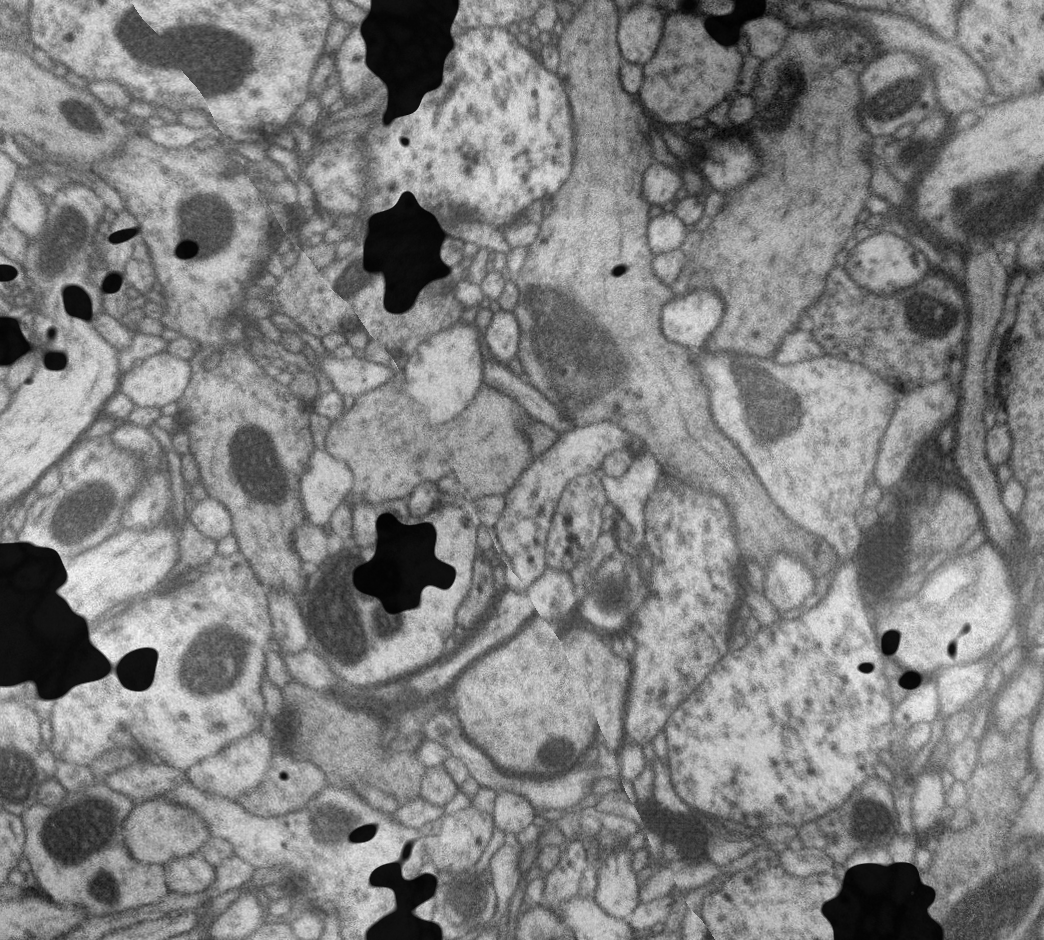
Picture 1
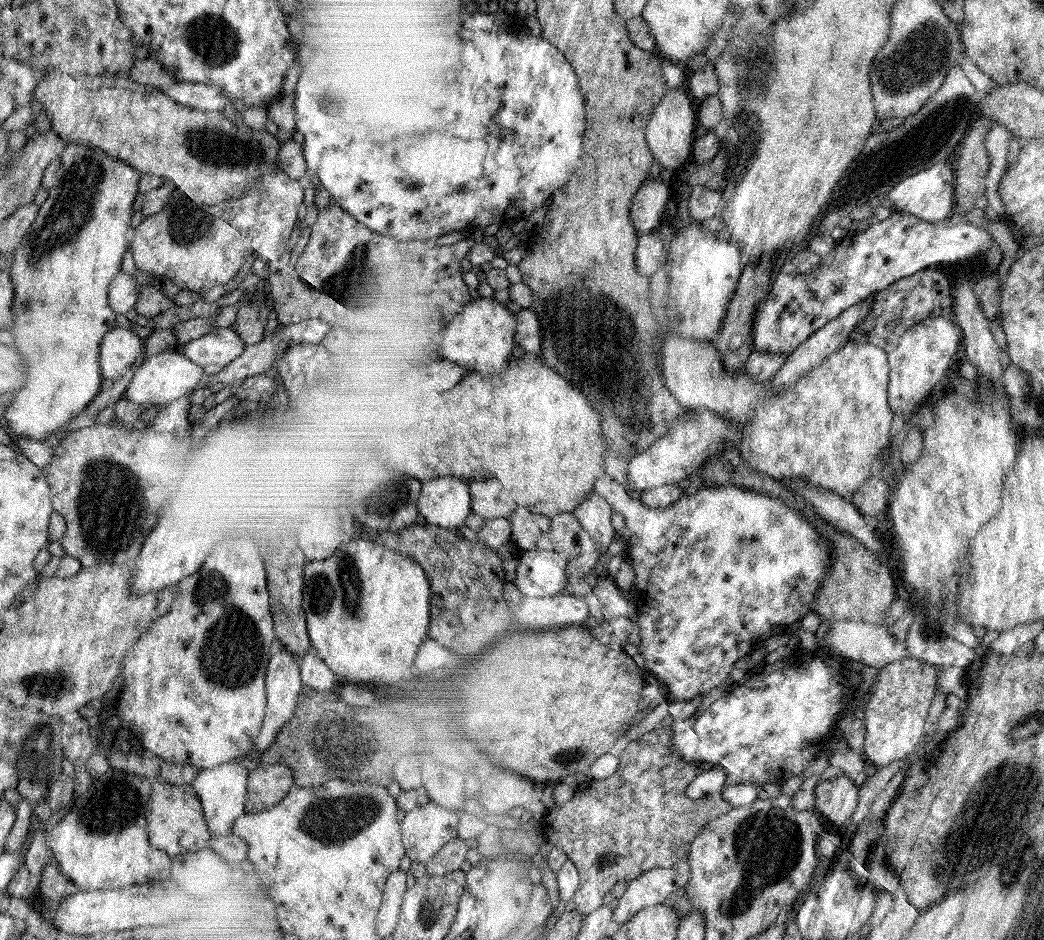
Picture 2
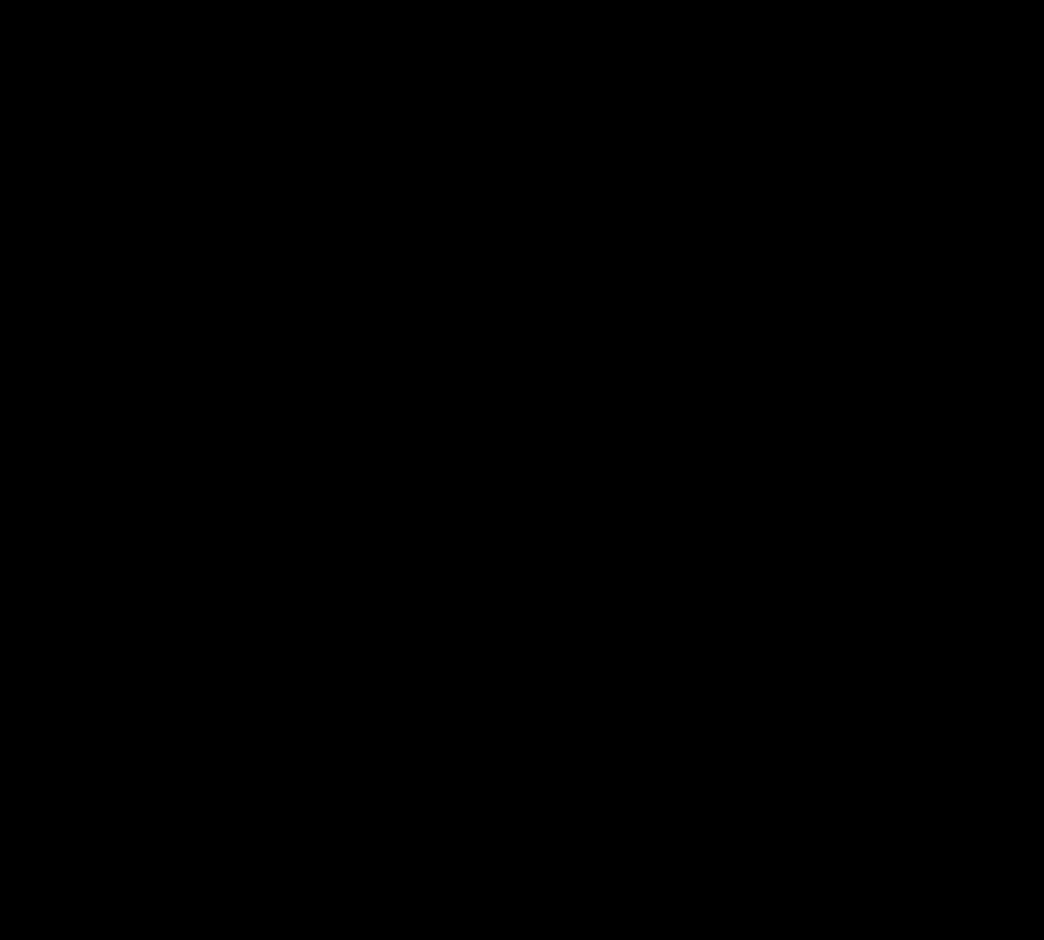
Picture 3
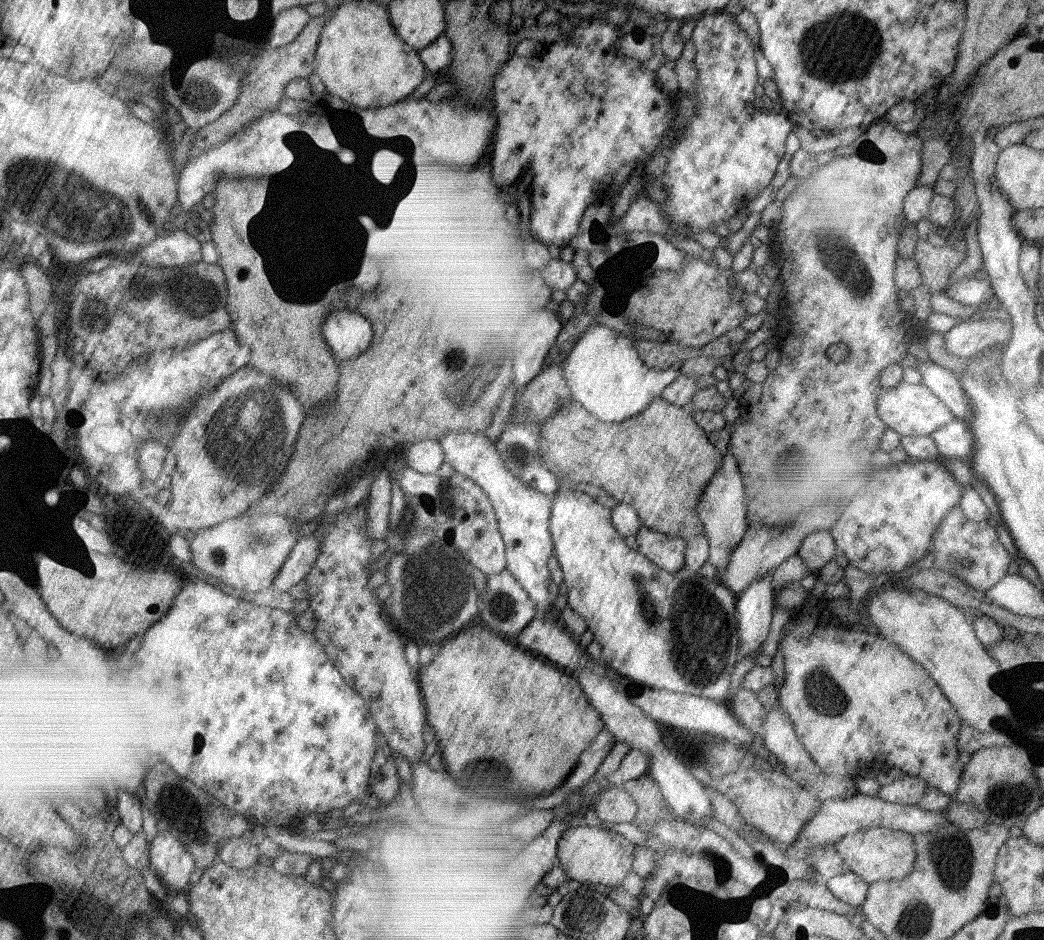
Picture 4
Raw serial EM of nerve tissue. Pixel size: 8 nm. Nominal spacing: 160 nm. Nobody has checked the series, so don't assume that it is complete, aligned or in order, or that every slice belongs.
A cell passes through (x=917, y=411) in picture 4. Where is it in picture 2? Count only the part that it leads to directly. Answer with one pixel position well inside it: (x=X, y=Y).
(x=166, y=377)

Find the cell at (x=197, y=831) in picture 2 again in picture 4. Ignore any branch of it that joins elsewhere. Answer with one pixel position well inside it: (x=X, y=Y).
(x=877, y=855)

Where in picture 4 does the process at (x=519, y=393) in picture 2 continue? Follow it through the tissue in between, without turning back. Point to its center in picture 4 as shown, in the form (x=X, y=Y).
(x=659, y=463)

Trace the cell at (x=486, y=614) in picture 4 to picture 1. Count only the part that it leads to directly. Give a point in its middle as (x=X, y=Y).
(x=553, y=596)

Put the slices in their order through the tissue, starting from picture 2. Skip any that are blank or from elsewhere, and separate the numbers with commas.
2, 1, 4

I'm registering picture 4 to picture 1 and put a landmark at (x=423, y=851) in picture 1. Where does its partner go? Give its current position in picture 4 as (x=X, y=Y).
(x=635, y=859)

